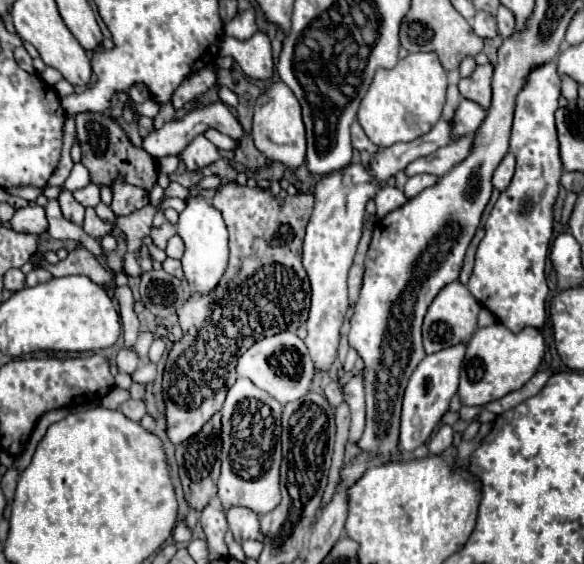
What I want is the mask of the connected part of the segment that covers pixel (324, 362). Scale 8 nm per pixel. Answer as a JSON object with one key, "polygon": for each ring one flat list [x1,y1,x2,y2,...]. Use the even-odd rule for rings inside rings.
{"polygon":[[440,119,434,129,422,137,418,137,414,143,396,143,394,147,380,149,378,155,372,157,370,171,364,165,348,165,340,171,334,171,330,175,324,175,314,191,316,203,314,211,310,215,310,223,306,227,304,237,304,269,310,279,312,287,312,303,310,313,306,319,306,347,314,363,316,373,330,371,332,363,338,357,338,343,340,343,340,325,344,319,344,313,348,309,348,269,354,259,354,251,358,247,358,241,362,237,362,225,364,225,364,207,368,199,372,199,378,191,380,181,388,181,398,171,402,171,410,161,434,153,438,147,454,143,454,135,450,129,450,123]]}

